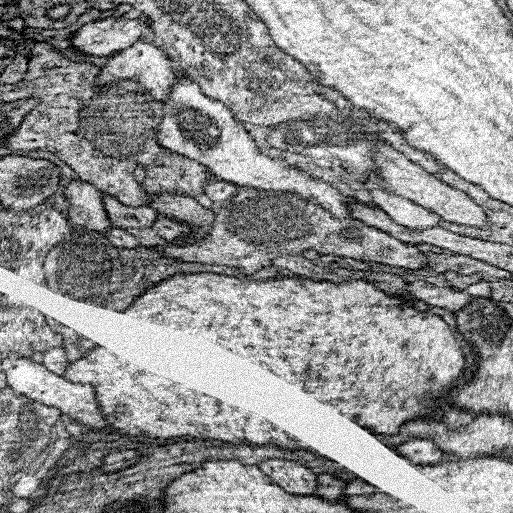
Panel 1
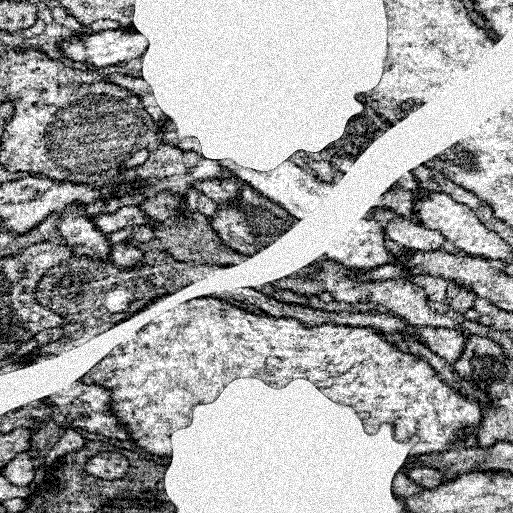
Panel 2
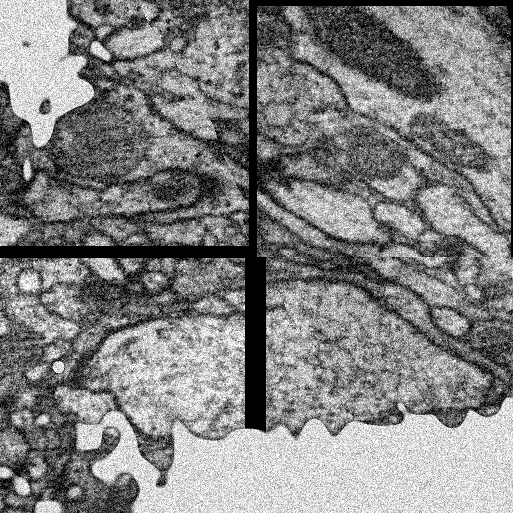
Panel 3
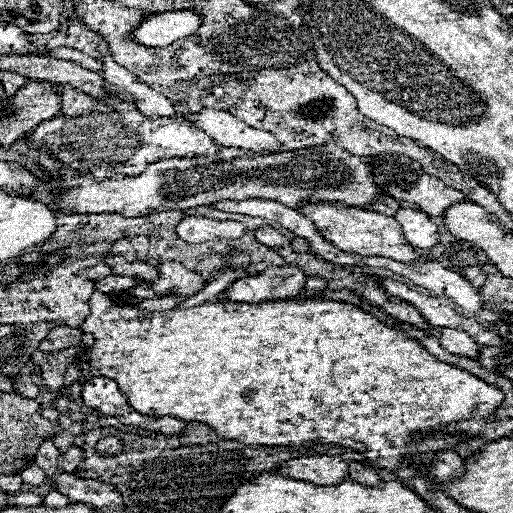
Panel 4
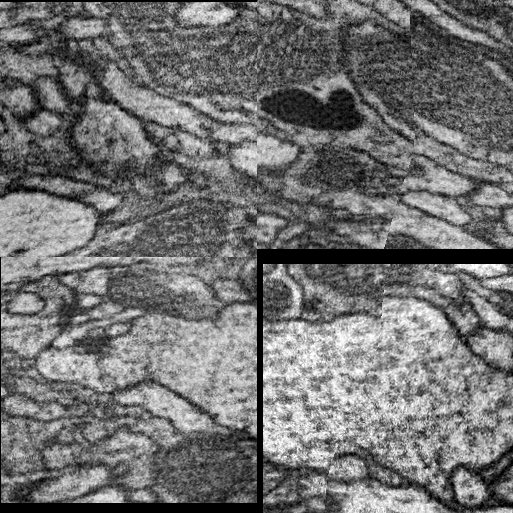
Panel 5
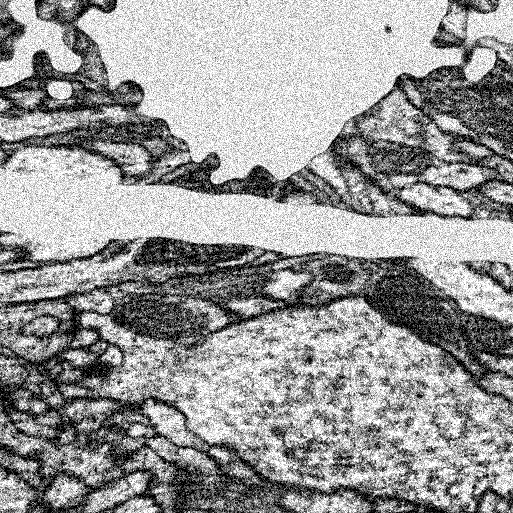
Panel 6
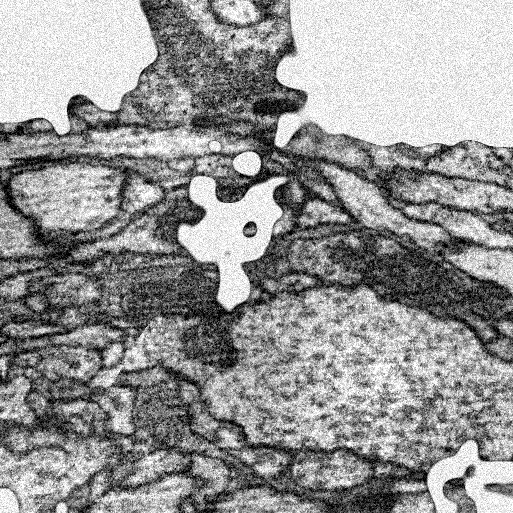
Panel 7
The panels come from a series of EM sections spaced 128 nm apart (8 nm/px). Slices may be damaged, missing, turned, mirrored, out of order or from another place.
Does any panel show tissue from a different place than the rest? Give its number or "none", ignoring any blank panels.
none

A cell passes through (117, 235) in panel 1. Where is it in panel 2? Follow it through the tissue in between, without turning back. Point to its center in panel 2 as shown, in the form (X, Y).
(123, 255)

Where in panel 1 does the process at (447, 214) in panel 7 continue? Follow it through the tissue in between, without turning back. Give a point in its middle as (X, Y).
(409, 213)

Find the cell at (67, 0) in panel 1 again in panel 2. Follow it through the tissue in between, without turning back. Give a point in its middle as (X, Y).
(14, 15)

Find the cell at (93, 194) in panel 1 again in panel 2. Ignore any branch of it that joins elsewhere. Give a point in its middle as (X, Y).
(80, 234)

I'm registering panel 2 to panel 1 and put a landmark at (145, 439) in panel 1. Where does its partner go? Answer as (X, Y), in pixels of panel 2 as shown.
(136, 452)

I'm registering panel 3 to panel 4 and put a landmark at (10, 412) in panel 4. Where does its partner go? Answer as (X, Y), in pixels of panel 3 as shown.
(4, 425)

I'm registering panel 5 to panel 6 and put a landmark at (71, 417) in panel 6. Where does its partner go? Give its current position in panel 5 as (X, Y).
(58, 395)

